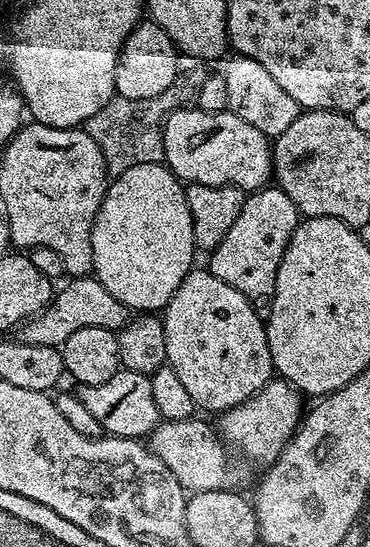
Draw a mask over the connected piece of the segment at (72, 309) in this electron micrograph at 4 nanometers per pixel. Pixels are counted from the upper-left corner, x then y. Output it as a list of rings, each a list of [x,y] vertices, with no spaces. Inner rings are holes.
[[[76,277],[71,280],[69,287],[64,287],[55,292],[52,302],[43,311],[33,315],[18,331],[19,342],[26,345],[50,345],[60,347],[70,337],[70,333],[82,329],[110,329],[119,332],[121,327],[128,324],[130,312],[118,297],[110,294],[106,285],[99,283],[95,277]]]

